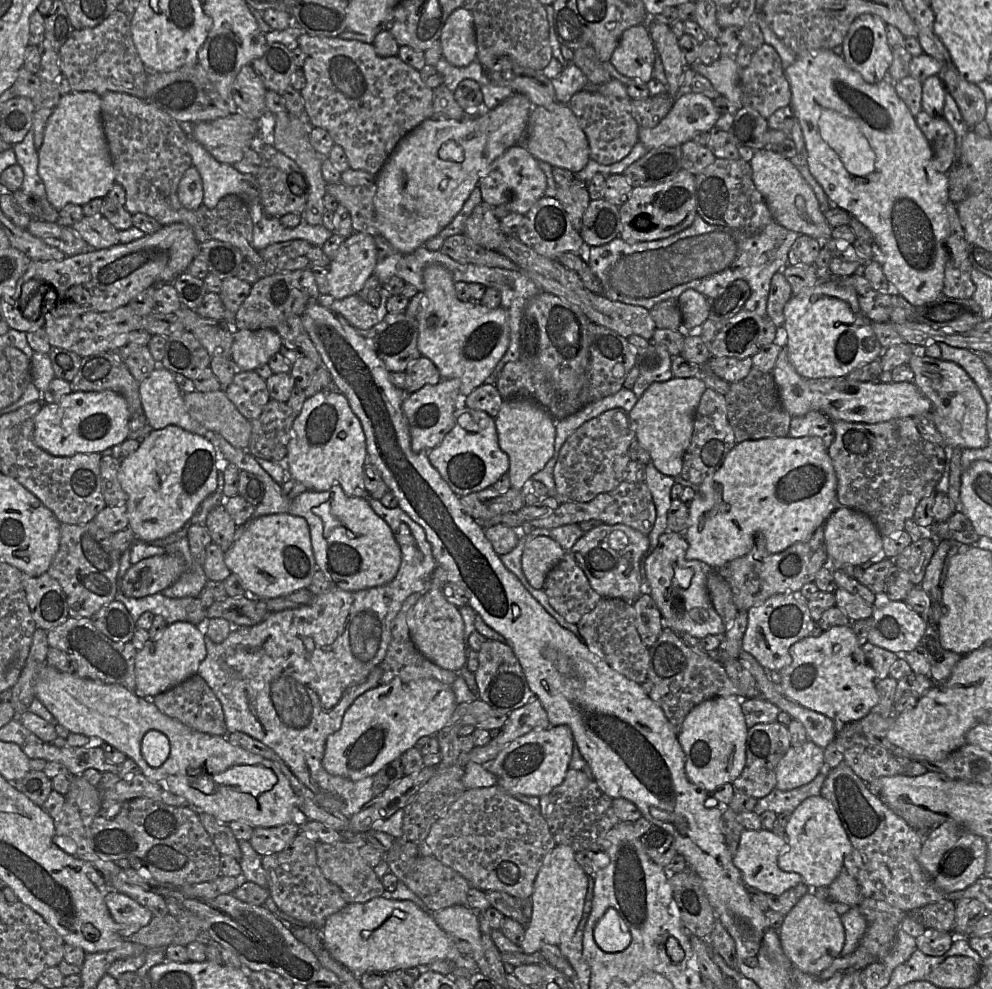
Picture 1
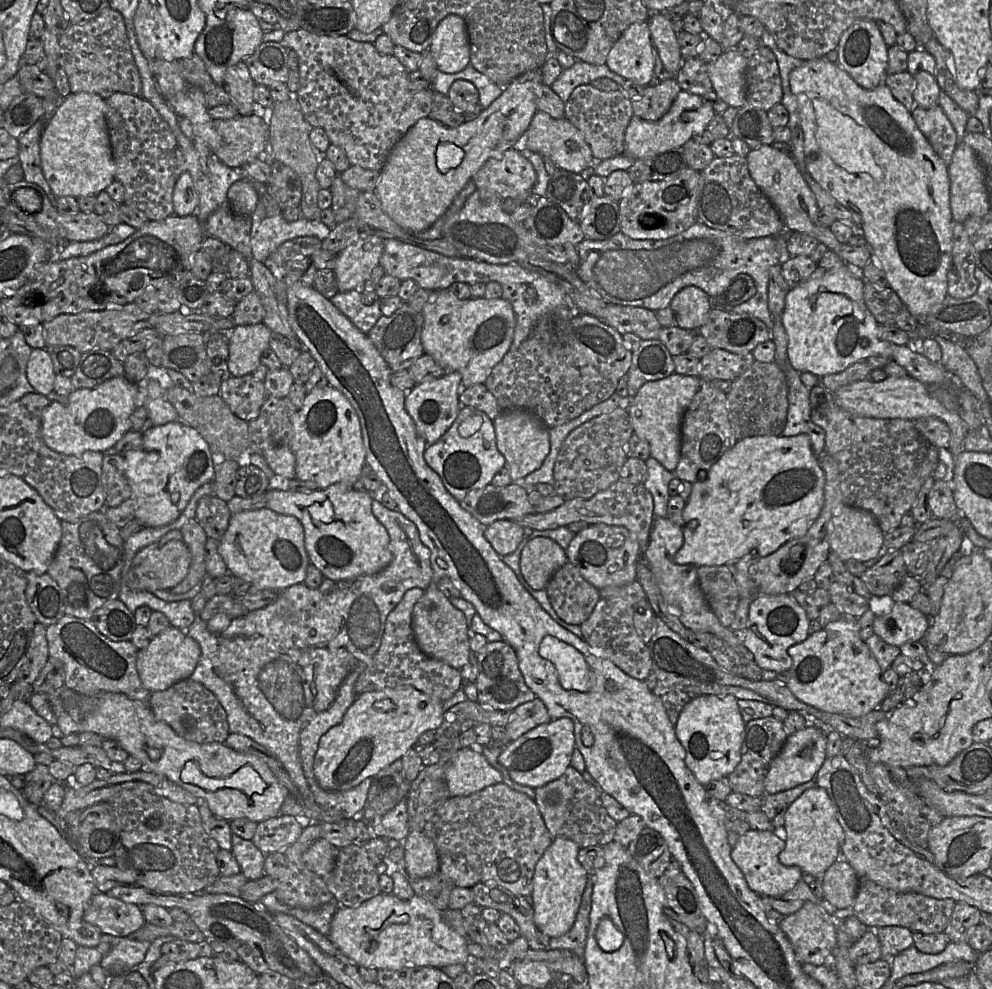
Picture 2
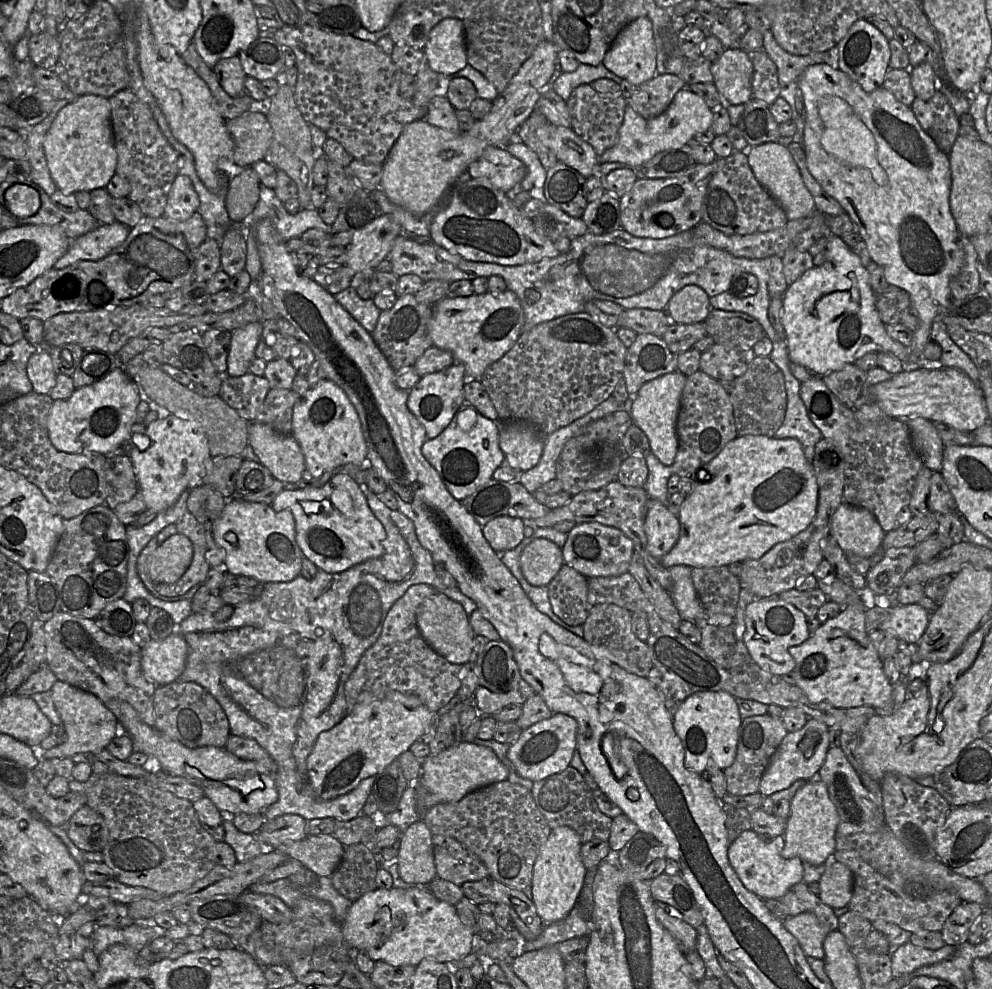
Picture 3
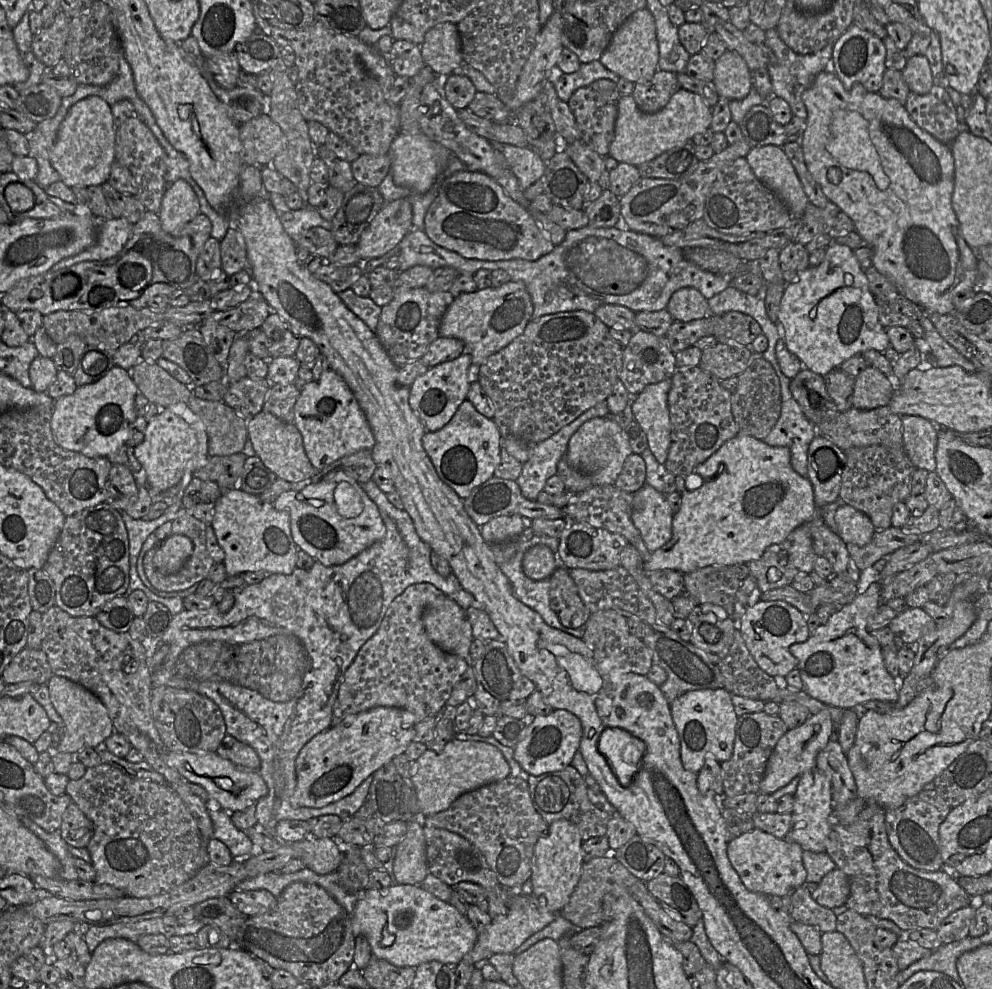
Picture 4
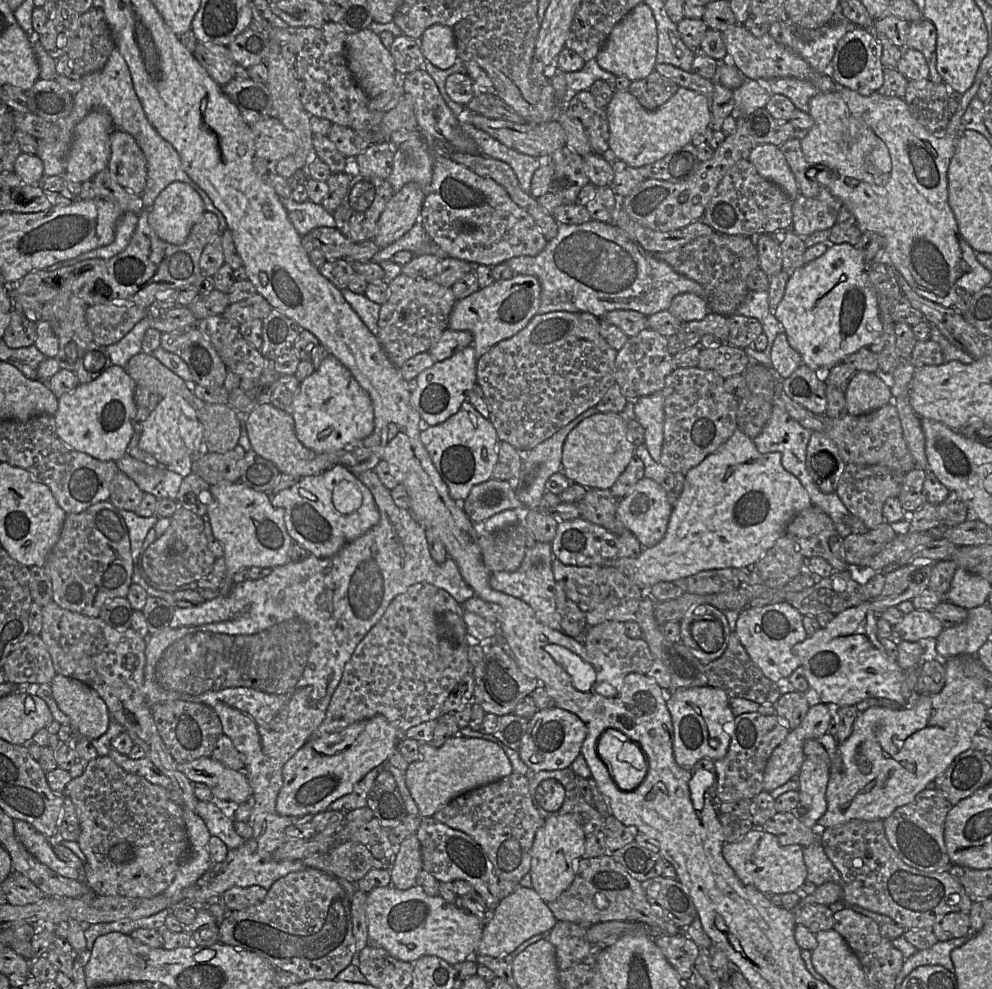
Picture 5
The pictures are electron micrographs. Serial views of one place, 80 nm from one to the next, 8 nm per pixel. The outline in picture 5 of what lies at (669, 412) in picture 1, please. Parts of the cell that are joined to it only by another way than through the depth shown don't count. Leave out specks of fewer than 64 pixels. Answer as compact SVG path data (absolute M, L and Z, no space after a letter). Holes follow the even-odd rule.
M661 391L640 397L634 405L636 420L645 431L645 445L651 457L660 462L664 440L664 405Z

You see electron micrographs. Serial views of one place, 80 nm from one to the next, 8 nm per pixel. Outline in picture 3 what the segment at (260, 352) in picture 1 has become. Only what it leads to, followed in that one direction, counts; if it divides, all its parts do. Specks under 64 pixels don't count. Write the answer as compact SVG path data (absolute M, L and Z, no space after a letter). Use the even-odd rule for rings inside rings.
M251 322L233 330L228 355L229 376L242 376L249 372L249 366L255 356L255 349L262 337L262 322Z

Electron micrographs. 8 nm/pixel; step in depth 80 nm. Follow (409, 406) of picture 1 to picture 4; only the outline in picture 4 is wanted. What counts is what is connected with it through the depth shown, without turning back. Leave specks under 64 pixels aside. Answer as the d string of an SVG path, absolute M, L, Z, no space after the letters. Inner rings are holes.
M464 352L454 360L429 368L415 379L410 387L409 404L427 431L438 431L452 419L467 399L472 373L476 375L476 368L472 366L470 354Z

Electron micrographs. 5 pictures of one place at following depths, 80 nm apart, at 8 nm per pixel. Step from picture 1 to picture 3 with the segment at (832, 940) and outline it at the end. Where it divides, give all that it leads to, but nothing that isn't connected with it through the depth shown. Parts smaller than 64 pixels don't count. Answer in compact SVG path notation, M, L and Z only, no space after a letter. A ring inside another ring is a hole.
M803 912L783 920L784 927L798 940L806 957L824 960L824 939L828 931L812 912Z

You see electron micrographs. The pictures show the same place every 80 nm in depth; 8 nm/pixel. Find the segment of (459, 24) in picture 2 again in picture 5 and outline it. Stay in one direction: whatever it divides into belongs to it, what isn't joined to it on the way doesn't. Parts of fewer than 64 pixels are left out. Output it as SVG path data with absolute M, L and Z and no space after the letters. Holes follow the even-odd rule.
M430 26L423 32L419 47L425 60L441 70L450 68L458 60L452 27Z

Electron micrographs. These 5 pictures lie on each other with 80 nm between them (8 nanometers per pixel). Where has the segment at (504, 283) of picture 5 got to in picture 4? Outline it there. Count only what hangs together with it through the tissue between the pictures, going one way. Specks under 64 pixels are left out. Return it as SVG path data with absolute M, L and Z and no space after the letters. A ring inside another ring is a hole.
M509 281L498 288L488 287L454 299L444 313L439 336L461 340L469 353L472 366L478 367L492 354L520 336L532 320L533 304L522 282Z

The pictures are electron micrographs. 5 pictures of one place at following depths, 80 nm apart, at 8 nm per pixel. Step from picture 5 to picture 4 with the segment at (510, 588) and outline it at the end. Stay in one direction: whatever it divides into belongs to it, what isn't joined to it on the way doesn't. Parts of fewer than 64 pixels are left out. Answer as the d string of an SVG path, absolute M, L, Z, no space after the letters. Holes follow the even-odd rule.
M534 534L529 540L521 537L517 539L517 550L514 556L500 565L501 571L508 578L513 593L518 600L536 611L550 627L563 631L577 638L583 638L586 631L585 624L580 628L565 627L550 606L550 579L532 580L523 572L522 560L525 552L531 547L543 544L548 546L558 558L559 539L546 535Z

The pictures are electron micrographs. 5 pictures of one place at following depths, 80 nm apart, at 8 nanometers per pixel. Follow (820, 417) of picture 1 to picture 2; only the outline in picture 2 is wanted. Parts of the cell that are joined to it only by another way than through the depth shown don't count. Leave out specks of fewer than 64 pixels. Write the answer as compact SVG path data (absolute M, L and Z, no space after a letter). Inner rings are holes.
M788 359L780 368L788 385L788 413L781 436L808 435L812 451L818 459L825 449L825 431L811 420L810 389L802 383L800 373L792 367Z

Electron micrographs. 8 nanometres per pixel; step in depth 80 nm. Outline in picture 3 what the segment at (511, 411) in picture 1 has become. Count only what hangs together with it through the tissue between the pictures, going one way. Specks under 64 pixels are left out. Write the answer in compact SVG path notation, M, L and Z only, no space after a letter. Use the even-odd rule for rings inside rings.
M501 422L499 424L499 447L508 459L510 465L519 472L533 468L540 460L544 439L532 426L524 422Z

